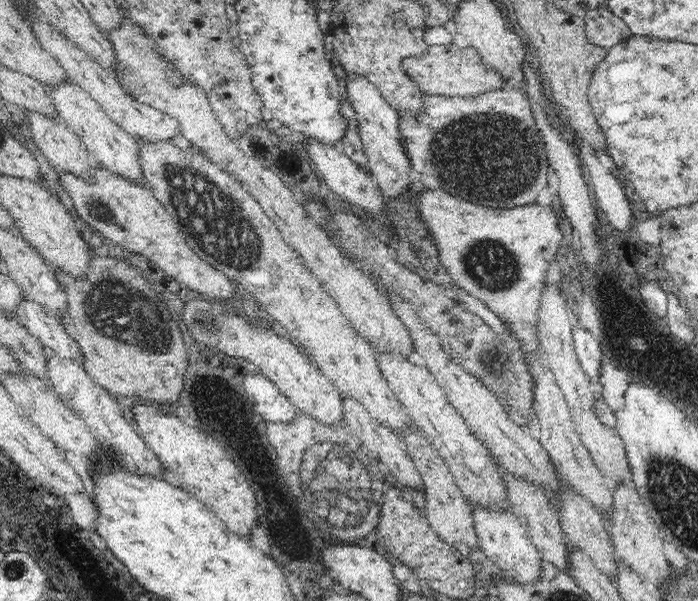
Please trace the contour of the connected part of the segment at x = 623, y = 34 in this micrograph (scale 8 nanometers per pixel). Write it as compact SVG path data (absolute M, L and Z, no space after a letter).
M600 5L585 16L585 30L588 37L598 45L611 49L634 36L624 19L608 5Z

